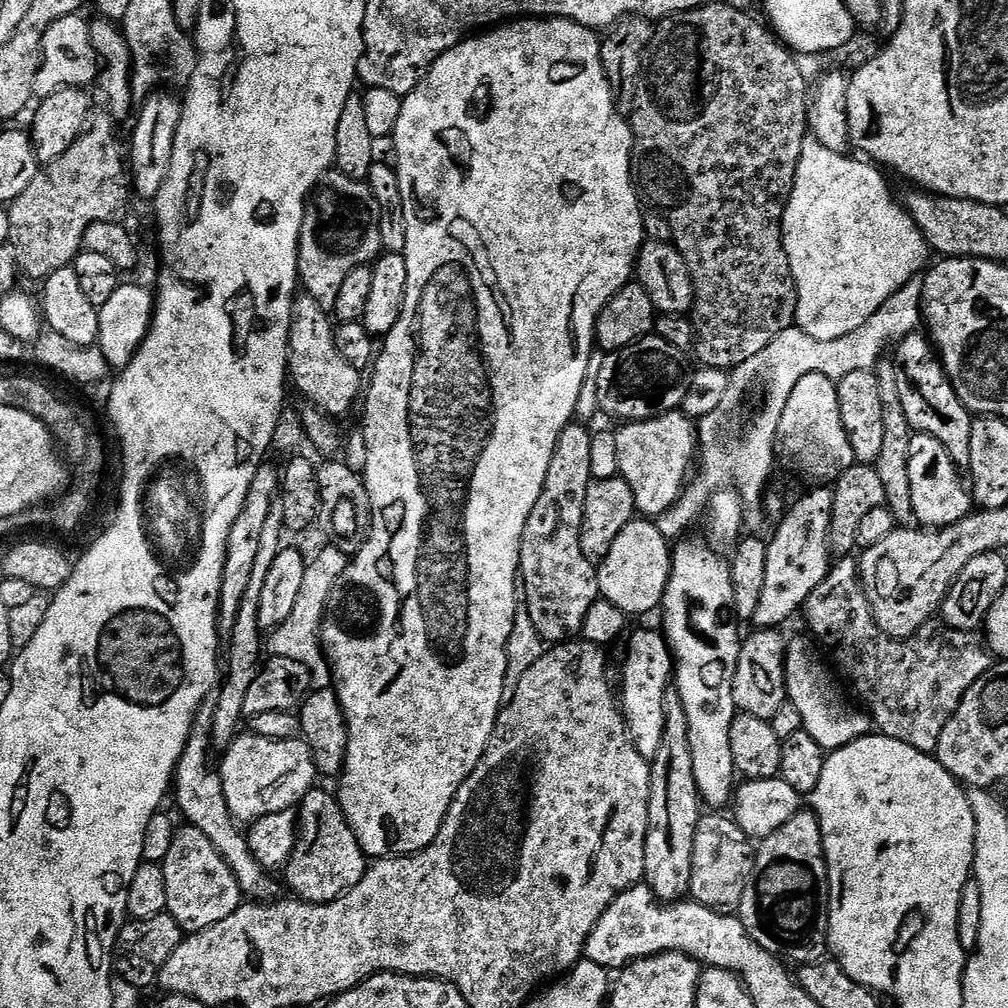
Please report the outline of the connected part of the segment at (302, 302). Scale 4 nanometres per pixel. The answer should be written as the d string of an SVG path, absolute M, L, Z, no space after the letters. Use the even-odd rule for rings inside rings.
M307 294L297 295L296 307L292 317L292 336L288 340L290 349L290 380L302 395L305 396L307 403L311 407L319 408L325 412L327 416L333 418L341 418L352 407L357 404L362 396L362 388L360 392L360 376L361 369L350 366L350 362L346 362L346 358L342 358L342 354L338 354L338 346L334 342L334 324L330 319L329 313L322 306L318 306L314 302L314 298L310 298Z

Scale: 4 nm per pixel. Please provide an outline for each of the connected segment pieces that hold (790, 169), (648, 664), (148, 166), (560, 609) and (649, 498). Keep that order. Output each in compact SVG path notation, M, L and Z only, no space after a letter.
M715 2L689 12L676 12L666 16L655 25L652 41L645 50L641 66L637 93L634 94L632 126L632 179L642 197L643 203L653 208L653 213L664 217L673 231L672 239L690 270L690 278L696 295L695 305L690 313L692 325L696 327L694 356L705 368L725 370L743 369L744 363L754 354L766 350L782 330L793 327L798 310L798 290L794 274L790 270L790 258L784 249L784 211L792 197L794 178L798 170L798 158L802 158L802 146L809 139L808 106L810 103L810 80L804 77L795 55L780 43L767 27L763 28L752 16L747 16L732 4Z
M659 631L636 632L630 636L627 637L628 649L624 652L624 673L620 676L624 689L619 689L618 703L632 745L650 762L662 747L662 730L666 730L666 694L674 680L674 661L672 650Z
M157 90L141 105L139 112L135 117L136 129L132 132L132 156L130 152L130 188L133 193L136 192L142 199L148 202L155 201L156 195L162 190L166 182L166 174L170 170L170 162L174 154L174 134L178 134L178 122L180 121L180 110L182 100L179 95L175 96L172 90Z
M580 422L568 424L554 446L546 482L520 543L520 571L522 603L530 610L534 630L549 645L571 642L582 633L586 613L600 596L597 565L582 554L582 514L586 514L586 490L593 476L590 468L590 448L593 433Z
M677 410L652 420L625 423L615 429L615 434L619 476L628 483L630 490L634 490L637 513L644 518L657 518L676 506L690 479L694 453L698 448L693 421Z

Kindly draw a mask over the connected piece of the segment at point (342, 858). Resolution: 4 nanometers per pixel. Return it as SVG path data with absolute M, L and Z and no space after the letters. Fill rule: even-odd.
M313 786L298 805L296 845L286 869L293 897L306 904L329 904L358 886L370 860L365 856L354 830L348 824L339 799L321 786Z

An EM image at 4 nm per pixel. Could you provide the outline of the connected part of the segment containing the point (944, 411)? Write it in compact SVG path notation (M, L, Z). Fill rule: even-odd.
M919 331L911 332L906 339L895 345L895 352L898 398L902 402L902 410L906 410L906 422L910 422L913 433L938 438L938 442L946 446L946 454L950 454L957 468L967 469L970 462L970 430L974 417L966 410L966 406L962 406L954 386L948 381L931 339Z

